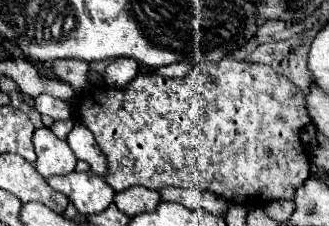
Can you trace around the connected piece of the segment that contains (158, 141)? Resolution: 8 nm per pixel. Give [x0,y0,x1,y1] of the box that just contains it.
[74,56,312,206]

